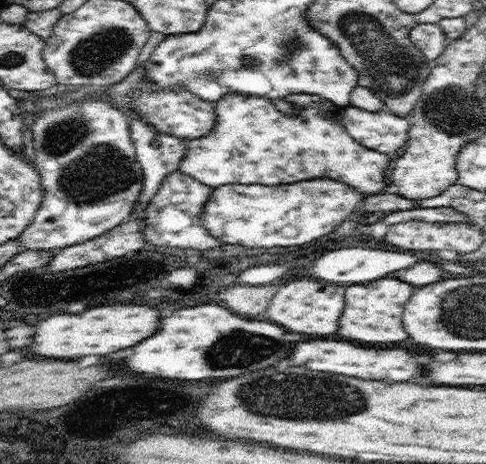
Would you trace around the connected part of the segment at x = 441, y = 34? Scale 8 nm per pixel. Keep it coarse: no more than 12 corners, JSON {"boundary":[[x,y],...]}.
{"boundary":[[418,23],[411,42],[431,66],[447,47],[438,23]]}

